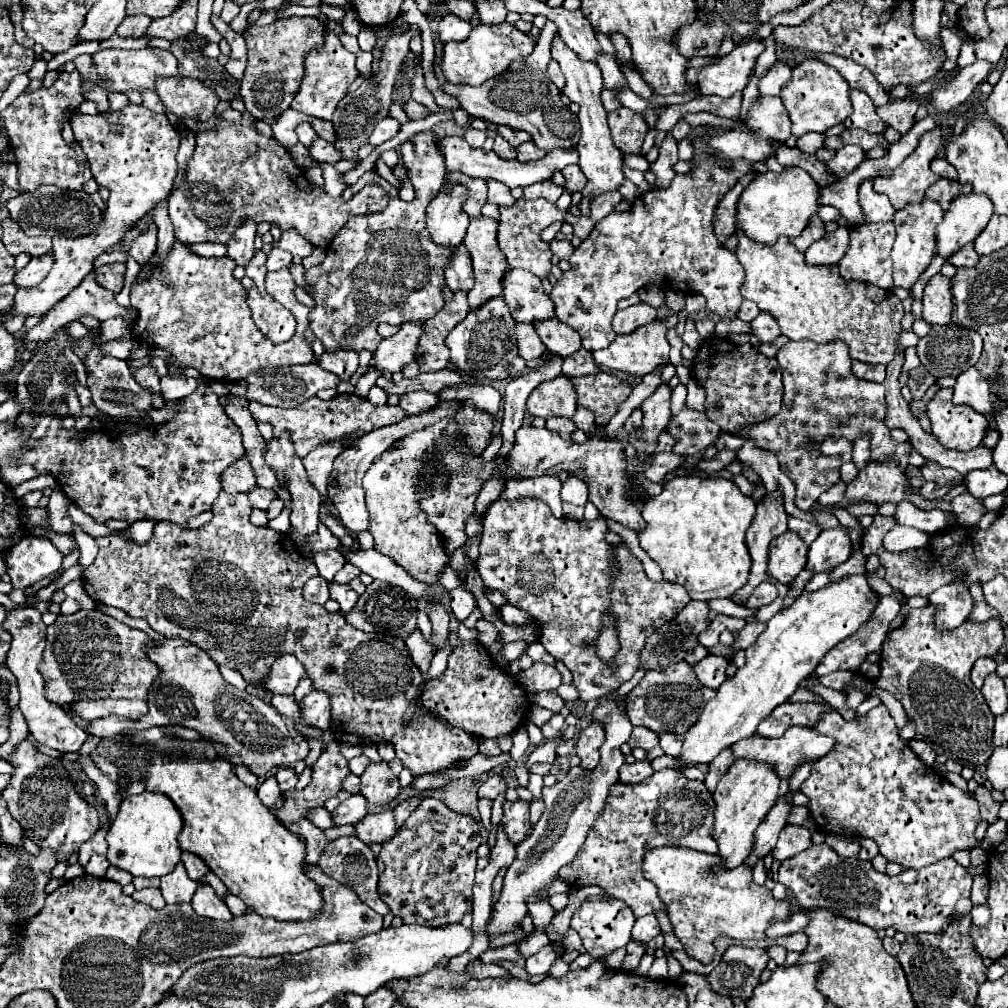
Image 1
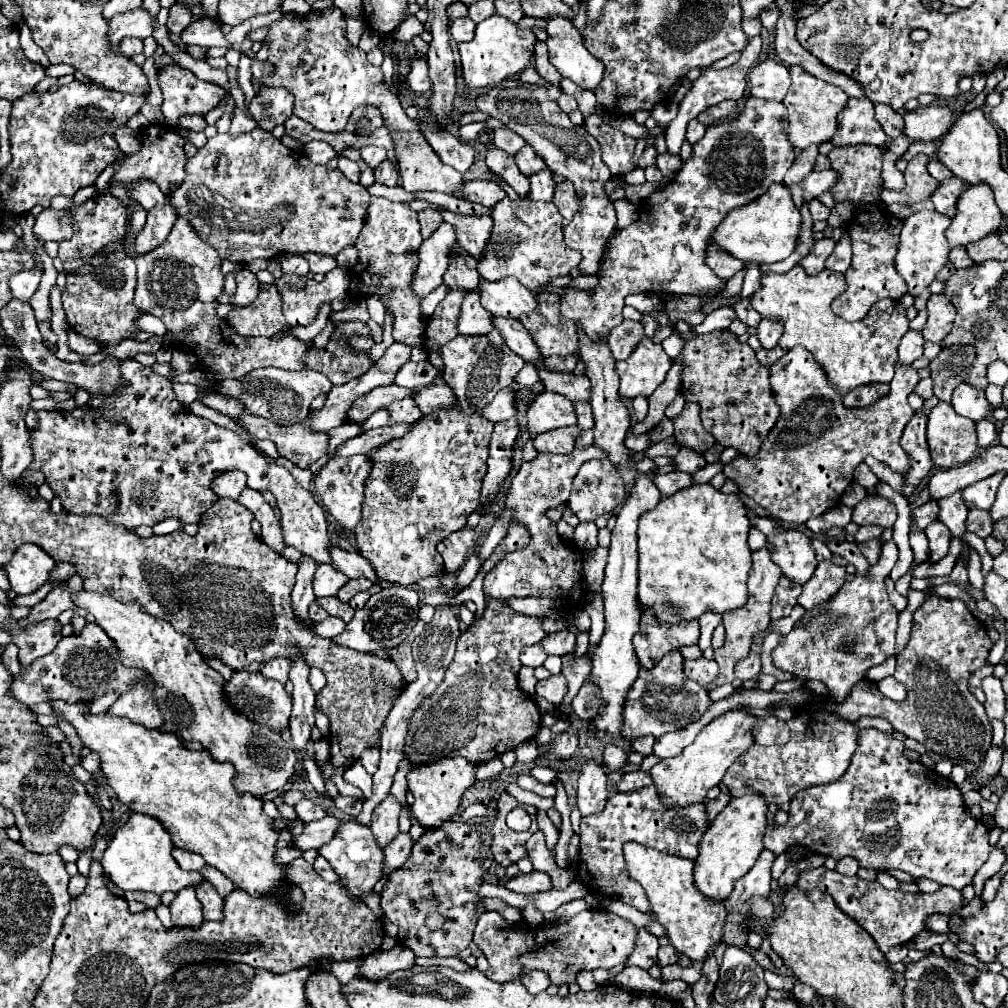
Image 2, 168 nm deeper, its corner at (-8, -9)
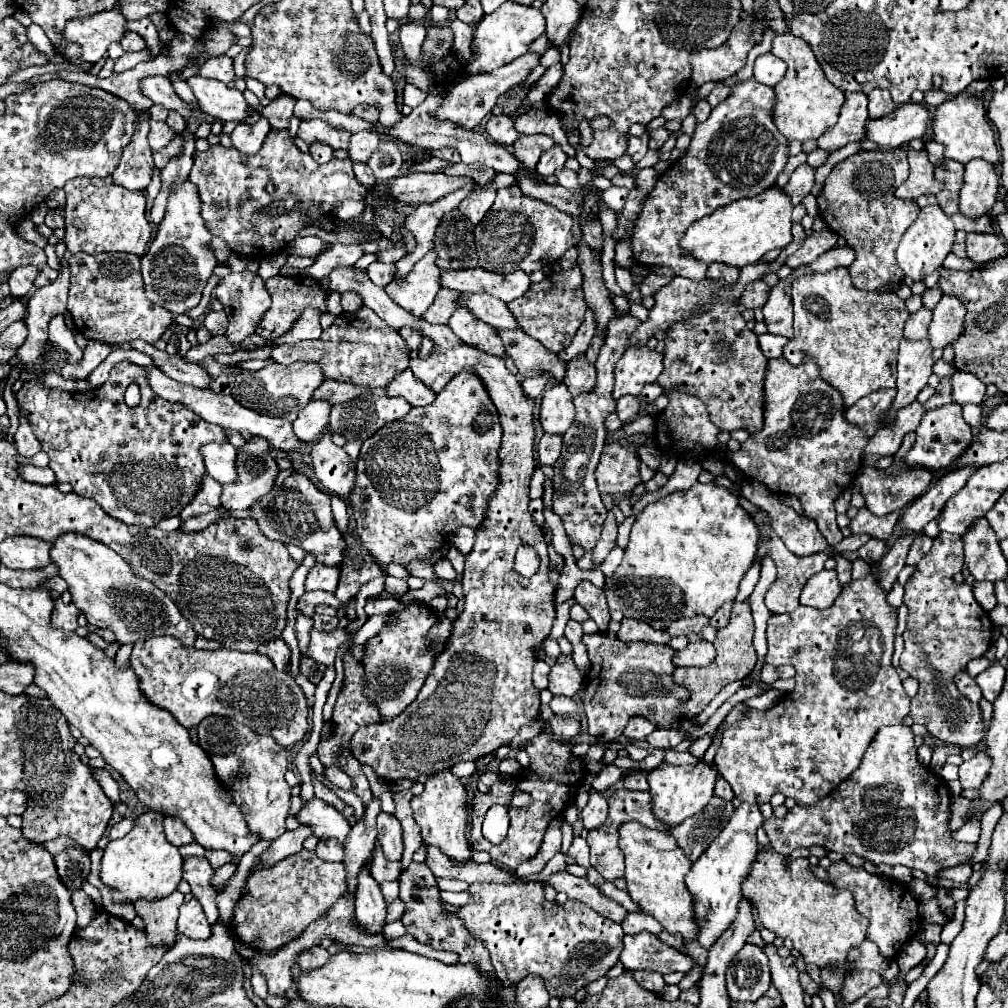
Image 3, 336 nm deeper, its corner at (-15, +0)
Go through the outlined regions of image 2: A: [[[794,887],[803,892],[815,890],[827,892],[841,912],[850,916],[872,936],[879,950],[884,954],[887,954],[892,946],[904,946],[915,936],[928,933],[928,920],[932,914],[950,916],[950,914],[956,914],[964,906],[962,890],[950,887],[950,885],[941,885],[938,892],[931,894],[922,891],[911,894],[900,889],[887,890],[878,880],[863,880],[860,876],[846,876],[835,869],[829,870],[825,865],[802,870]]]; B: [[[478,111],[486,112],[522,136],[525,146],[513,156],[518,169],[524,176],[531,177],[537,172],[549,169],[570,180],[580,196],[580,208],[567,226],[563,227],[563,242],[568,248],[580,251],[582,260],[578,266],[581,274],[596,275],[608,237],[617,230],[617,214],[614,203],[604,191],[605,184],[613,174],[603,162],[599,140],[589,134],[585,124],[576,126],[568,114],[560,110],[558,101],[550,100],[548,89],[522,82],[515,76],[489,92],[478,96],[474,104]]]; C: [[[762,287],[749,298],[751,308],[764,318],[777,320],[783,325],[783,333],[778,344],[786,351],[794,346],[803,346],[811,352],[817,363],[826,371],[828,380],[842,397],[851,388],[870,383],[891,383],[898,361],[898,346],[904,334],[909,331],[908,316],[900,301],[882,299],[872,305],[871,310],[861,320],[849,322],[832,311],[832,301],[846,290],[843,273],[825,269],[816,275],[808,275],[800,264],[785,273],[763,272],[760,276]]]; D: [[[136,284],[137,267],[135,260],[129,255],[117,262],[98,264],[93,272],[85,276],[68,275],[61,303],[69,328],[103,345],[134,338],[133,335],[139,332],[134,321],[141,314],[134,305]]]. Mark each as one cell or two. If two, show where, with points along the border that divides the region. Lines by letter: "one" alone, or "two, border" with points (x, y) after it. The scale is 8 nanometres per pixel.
A: one
B: two, border (525, 143), (544, 162), (547, 168)
C: one
D: one

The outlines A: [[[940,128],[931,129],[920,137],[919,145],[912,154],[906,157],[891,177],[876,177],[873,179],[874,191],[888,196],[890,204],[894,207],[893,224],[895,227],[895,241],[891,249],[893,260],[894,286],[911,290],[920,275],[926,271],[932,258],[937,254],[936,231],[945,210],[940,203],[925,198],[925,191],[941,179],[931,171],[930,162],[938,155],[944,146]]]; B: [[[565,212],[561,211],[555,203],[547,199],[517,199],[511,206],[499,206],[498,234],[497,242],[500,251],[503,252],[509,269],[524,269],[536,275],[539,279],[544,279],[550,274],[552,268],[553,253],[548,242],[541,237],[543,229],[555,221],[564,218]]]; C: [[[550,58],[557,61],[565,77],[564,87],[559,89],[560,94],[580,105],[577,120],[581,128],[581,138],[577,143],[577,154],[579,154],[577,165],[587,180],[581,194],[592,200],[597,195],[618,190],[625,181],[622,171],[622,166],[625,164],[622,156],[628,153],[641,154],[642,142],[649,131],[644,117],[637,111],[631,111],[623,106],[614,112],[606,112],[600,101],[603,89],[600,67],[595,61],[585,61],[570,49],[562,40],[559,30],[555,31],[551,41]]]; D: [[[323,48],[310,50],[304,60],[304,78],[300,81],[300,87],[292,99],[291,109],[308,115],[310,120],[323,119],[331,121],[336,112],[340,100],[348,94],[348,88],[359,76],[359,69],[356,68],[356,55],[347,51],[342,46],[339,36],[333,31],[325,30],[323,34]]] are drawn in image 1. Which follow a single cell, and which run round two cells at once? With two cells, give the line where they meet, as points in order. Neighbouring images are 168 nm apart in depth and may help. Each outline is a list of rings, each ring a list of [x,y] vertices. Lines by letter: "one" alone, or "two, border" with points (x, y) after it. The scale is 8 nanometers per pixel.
A: two, border (924, 198), (919, 202), (908, 203), (895, 210)
B: one
C: two, border (608, 113), (606, 115), (606, 122), (612, 142), (623, 154)
D: one

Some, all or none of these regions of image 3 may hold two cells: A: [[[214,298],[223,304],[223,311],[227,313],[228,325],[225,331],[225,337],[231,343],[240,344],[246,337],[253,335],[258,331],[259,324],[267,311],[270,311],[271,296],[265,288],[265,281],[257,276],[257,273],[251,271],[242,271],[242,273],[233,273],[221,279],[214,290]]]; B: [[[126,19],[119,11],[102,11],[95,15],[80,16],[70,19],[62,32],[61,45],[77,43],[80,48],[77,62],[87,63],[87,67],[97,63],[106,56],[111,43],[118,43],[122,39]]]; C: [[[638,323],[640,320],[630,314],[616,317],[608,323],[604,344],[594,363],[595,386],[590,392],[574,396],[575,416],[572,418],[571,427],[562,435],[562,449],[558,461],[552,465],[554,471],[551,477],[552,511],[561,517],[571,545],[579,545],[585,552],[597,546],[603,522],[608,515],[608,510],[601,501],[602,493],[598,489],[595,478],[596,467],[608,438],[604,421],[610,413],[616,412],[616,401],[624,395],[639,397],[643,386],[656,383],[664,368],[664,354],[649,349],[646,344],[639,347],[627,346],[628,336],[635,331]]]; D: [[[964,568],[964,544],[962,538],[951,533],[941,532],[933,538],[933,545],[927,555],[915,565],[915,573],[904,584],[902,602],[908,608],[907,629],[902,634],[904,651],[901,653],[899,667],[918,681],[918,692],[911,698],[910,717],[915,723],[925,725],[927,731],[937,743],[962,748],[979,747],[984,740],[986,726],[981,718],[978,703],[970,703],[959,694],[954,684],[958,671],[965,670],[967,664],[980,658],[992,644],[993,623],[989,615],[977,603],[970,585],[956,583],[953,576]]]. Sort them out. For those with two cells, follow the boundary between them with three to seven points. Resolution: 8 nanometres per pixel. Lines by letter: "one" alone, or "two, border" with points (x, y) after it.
A: one
B: one
C: two, border (628, 346), (622, 352), (613, 368), (611, 395), (615, 401)
D: one

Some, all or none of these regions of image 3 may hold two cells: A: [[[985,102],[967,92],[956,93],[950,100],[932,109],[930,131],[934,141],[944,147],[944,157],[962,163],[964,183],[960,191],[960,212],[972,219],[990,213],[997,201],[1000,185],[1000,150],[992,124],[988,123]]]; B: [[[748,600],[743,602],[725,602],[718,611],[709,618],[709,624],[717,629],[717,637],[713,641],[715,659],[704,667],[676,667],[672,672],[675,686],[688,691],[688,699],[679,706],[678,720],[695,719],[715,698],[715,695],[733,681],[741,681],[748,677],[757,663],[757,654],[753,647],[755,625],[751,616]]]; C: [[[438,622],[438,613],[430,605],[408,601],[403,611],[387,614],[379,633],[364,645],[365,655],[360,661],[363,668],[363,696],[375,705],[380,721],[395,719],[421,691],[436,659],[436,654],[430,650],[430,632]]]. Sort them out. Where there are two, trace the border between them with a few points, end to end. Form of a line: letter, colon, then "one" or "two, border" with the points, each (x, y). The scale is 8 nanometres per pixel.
A: two, border (964, 166), (972, 158), (978, 157), (984, 158), (998, 167)
B: two, border (734, 601), (728, 623), (723, 628), (717, 629)
C: one

